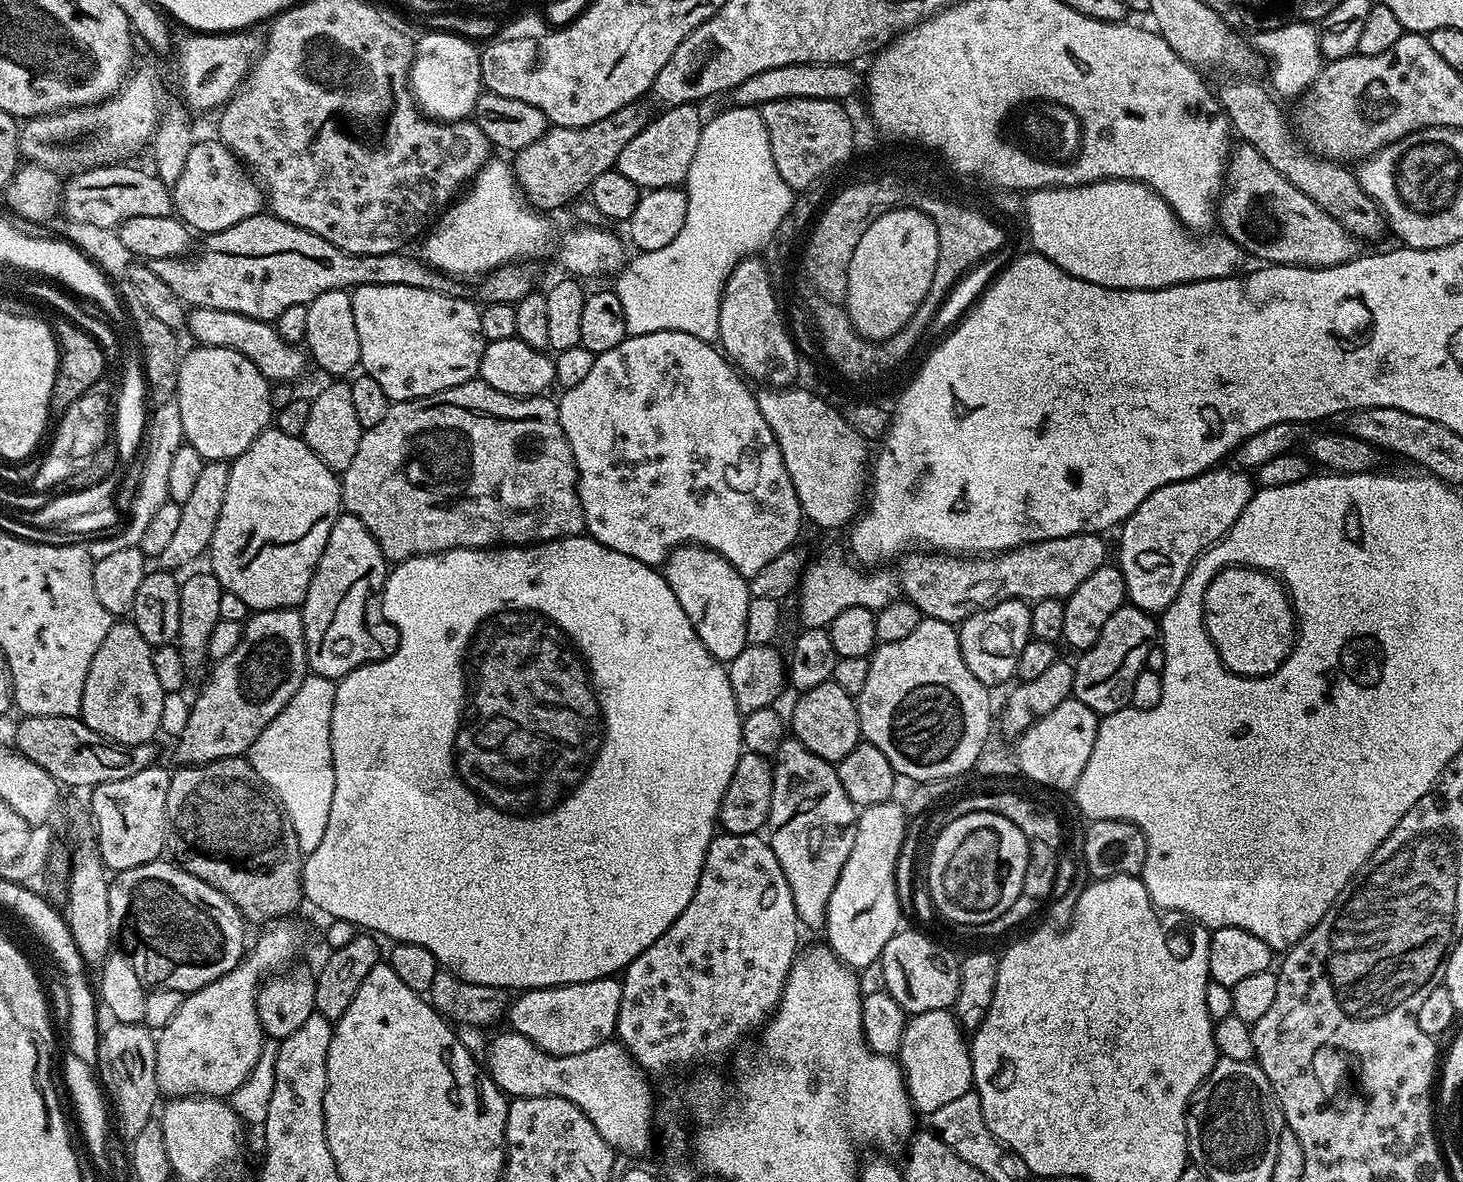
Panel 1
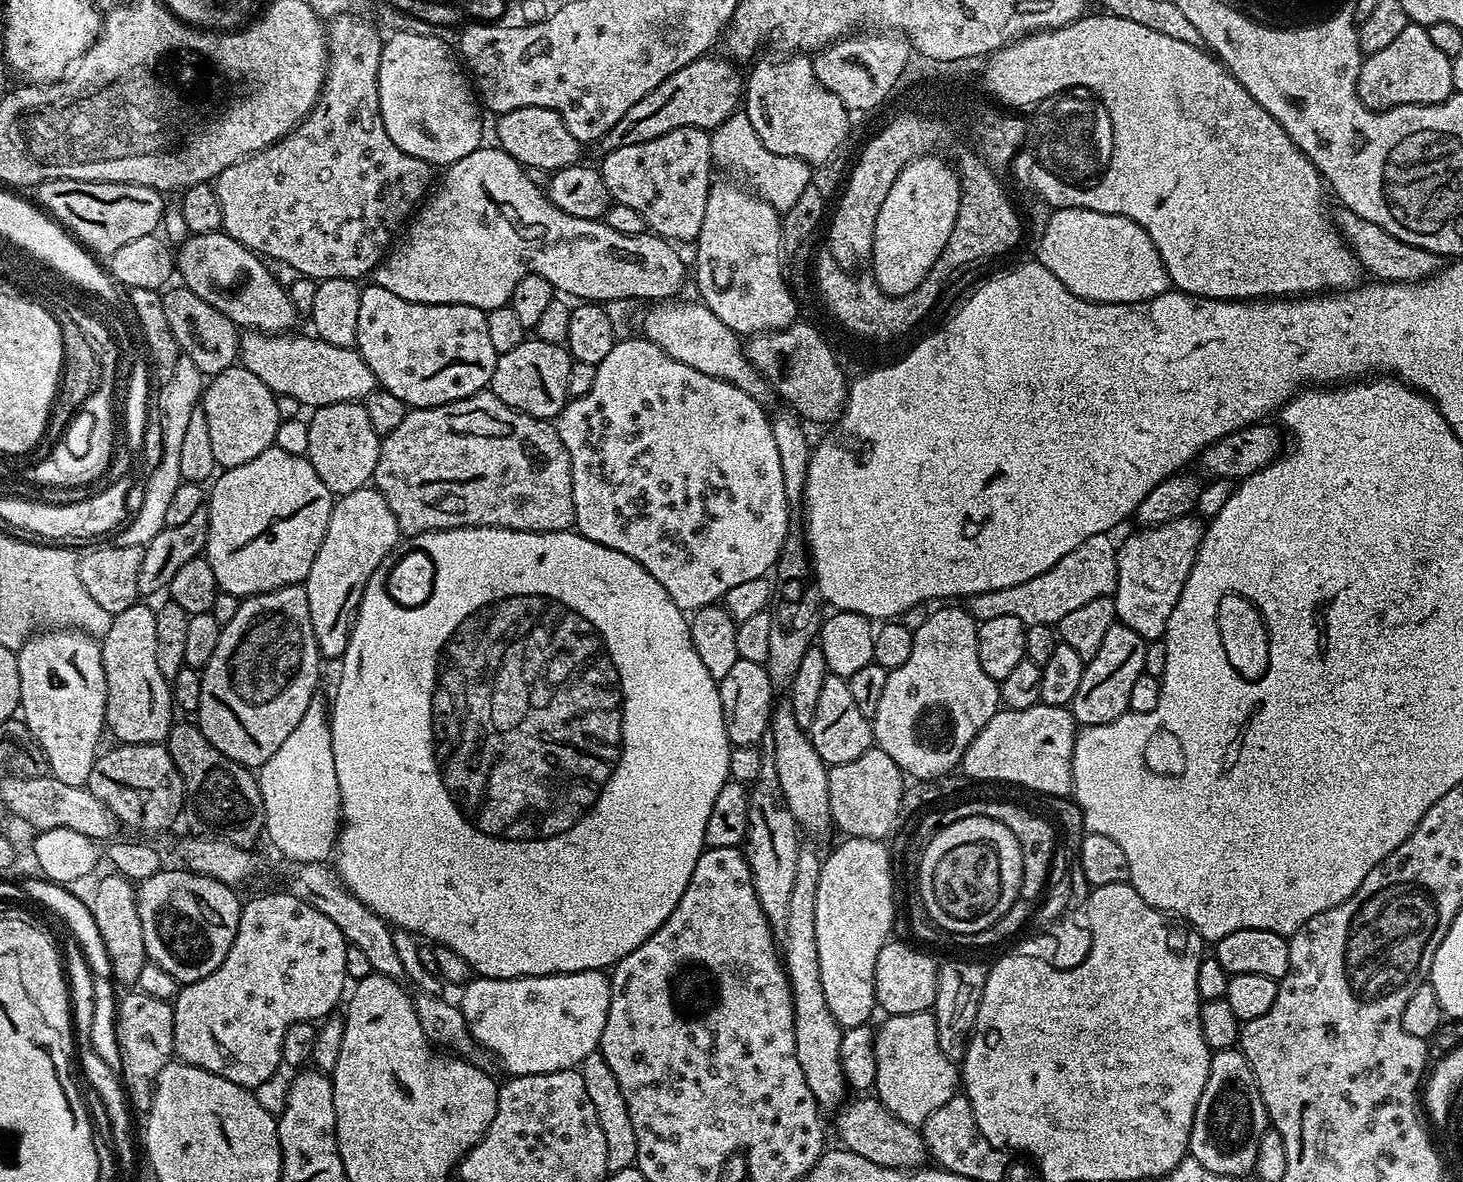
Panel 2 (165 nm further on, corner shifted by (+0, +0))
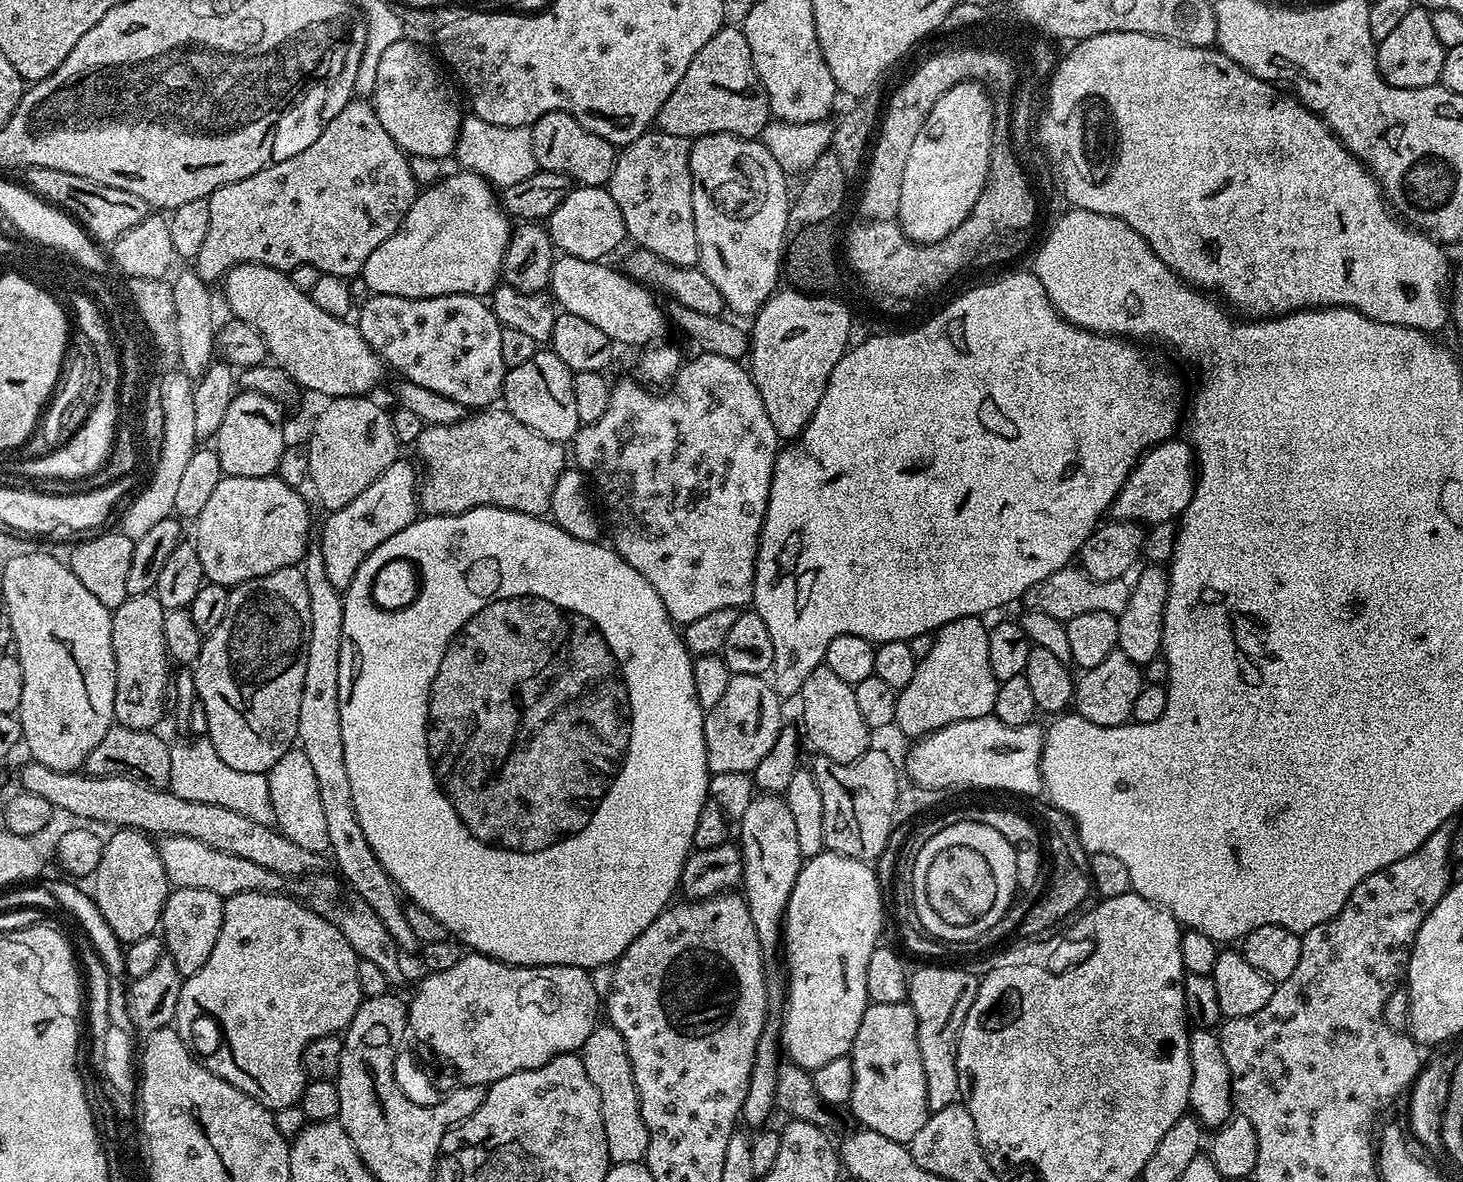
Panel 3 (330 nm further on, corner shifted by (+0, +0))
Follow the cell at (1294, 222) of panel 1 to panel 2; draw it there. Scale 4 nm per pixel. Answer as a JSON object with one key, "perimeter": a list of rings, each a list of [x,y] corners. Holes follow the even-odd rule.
{"perimeter":[[[1340,206],[1337,209],[1334,212],[1336,227],[1356,253],[1361,267],[1367,273],[1368,271],[1373,272],[1376,275],[1373,277],[1377,281],[1412,284],[1416,280],[1424,280],[1427,276],[1437,275],[1441,271],[1441,257],[1434,255],[1430,250],[1410,246],[1406,242],[1394,238],[1394,234],[1386,234],[1386,230],[1382,230],[1382,226],[1374,226],[1374,222],[1366,222],[1366,218],[1358,218],[1358,214],[1354,214],[1348,208]]]}

